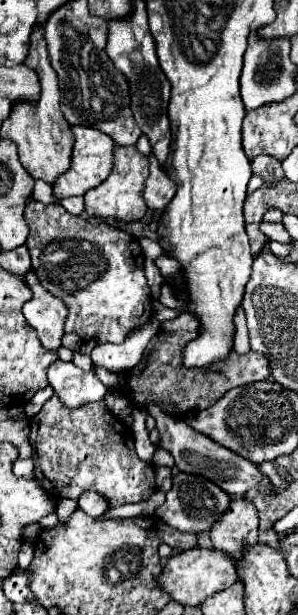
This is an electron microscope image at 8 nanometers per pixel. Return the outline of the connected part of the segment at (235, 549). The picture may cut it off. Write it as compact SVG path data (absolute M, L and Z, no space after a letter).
M233 497L233 505L229 505L229 513L217 521L211 529L211 541L215 549L221 549L233 557L235 563L241 561L241 549L245 545L257 543L259 517L257 509L251 501L243 497Z

